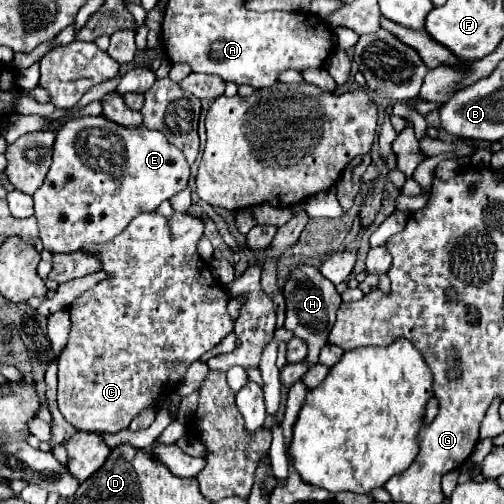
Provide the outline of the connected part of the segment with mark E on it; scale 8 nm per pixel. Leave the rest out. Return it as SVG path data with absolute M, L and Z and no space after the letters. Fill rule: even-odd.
M104 115L68 121L56 135L52 165L44 185L34 193L34 217L38 219L40 241L50 253L74 253L90 243L104 243L122 233L128 223L140 215L154 211L164 199L174 197L188 185L190 167L178 147L174 147L160 131L140 125L140 129L124 129L108 121Z

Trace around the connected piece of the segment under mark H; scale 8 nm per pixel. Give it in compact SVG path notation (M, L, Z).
M312 265L294 267L282 285L282 293L286 299L286 323L284 329L292 331L296 337L304 339L308 345L308 367L318 363L320 349L328 343L328 331L336 321L336 311L342 305L342 297L336 293L336 287L318 273Z

